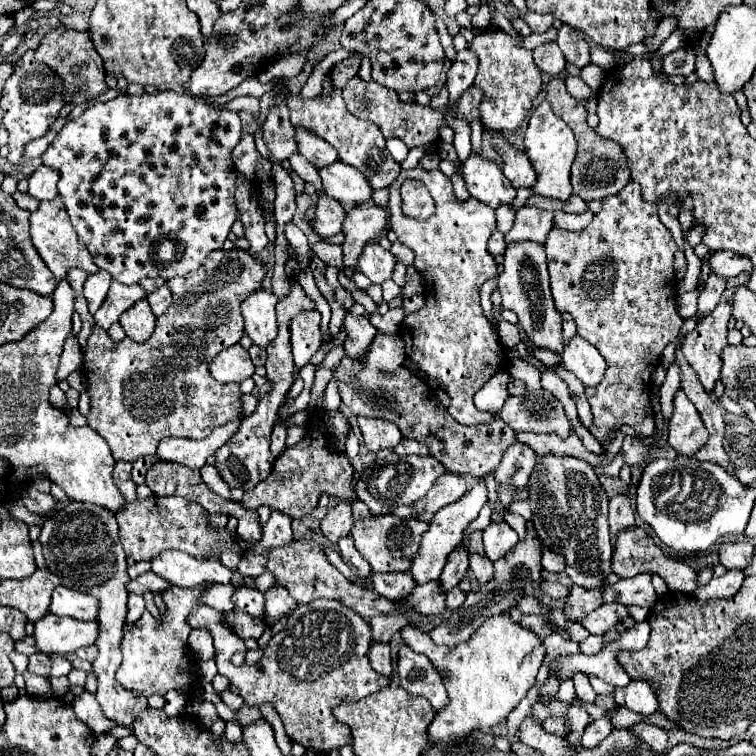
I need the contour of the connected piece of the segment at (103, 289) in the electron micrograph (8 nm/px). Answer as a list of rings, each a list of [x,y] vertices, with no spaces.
[[[99,270],[99,272],[87,276],[85,286],[83,286],[83,296],[87,298],[91,314],[95,314],[97,308],[103,304],[107,290],[109,290],[109,282],[111,282],[111,276],[105,270]]]

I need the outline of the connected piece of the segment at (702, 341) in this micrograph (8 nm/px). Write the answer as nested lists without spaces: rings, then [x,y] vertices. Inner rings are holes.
[[[749,274],[737,276],[733,280],[727,280],[725,296],[721,296],[721,302],[717,304],[717,308],[707,318],[703,318],[691,334],[685,336],[685,348],[681,348],[681,352],[683,352],[685,360],[691,364],[691,368],[697,372],[705,392],[713,392],[715,384],[721,378],[721,352],[727,346],[727,322],[731,318],[731,314],[729,314],[729,296],[733,296],[733,288],[737,284],[747,284],[747,280],[749,280]]]

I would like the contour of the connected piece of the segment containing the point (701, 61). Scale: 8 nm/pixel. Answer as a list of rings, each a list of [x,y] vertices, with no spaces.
[[[701,54],[701,56],[697,56],[697,60],[695,60],[695,74],[701,78],[701,80],[705,80],[705,82],[713,82],[713,72],[711,72],[713,68],[711,68],[711,64],[709,64],[709,60]]]

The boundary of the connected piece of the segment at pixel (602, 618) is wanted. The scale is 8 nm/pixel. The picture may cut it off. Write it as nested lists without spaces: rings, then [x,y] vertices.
[[[603,604],[577,622],[589,634],[607,634],[615,628],[615,624],[619,624],[619,618],[623,616],[627,616],[627,608],[623,604]]]

